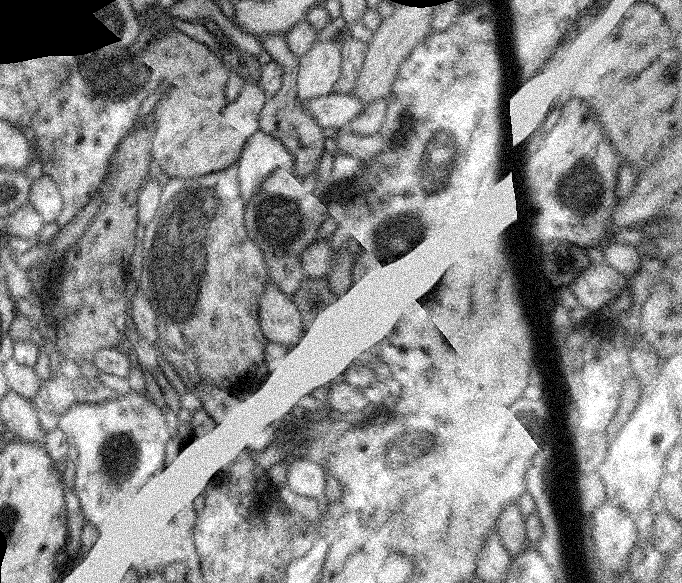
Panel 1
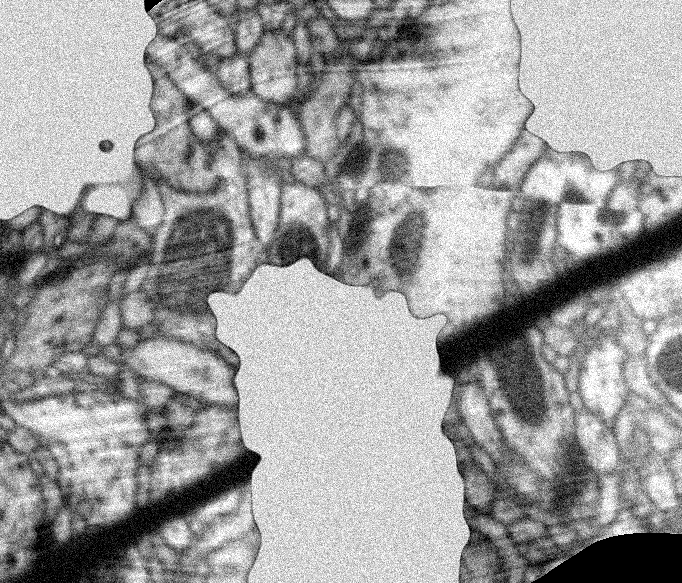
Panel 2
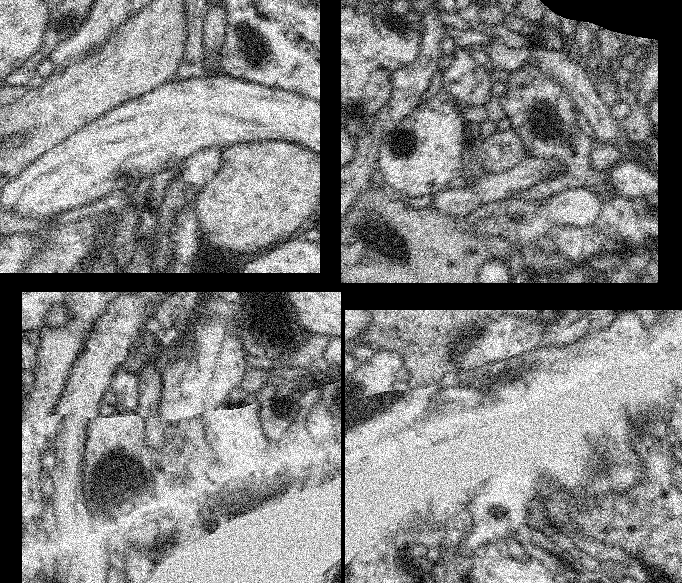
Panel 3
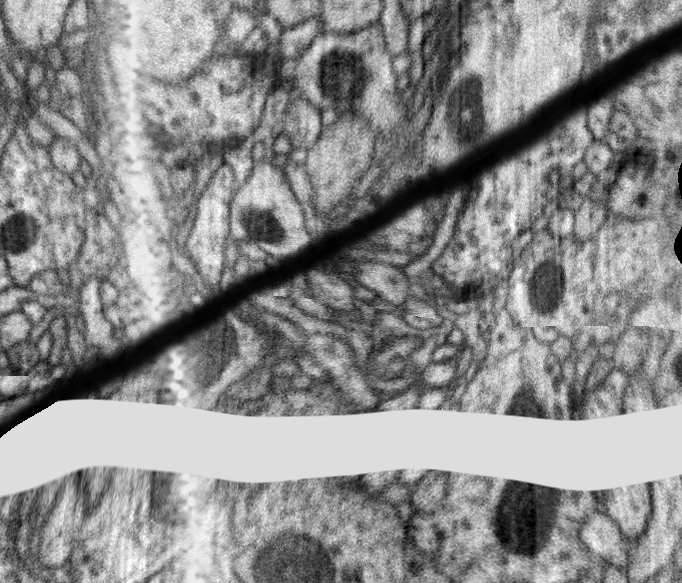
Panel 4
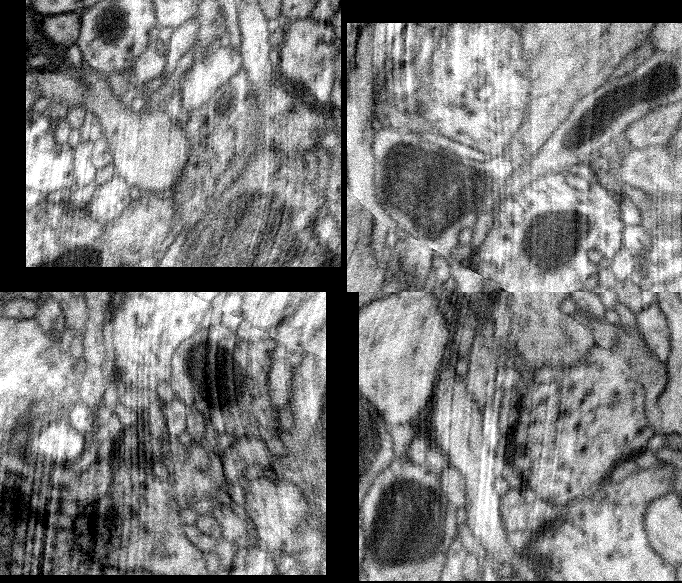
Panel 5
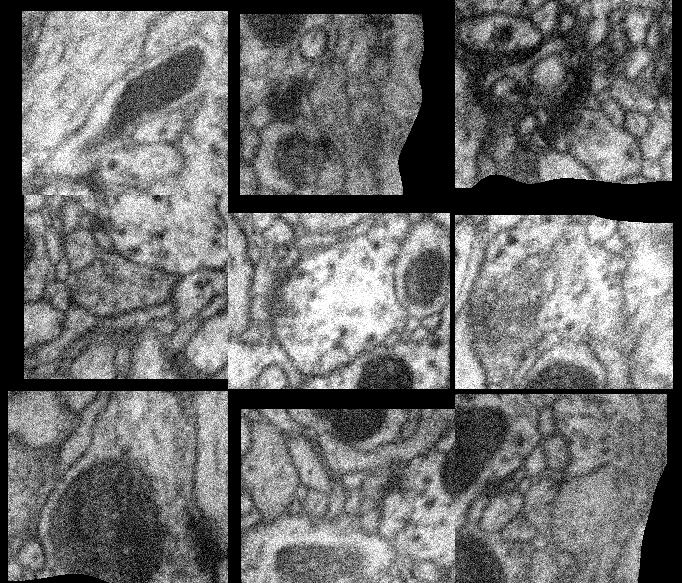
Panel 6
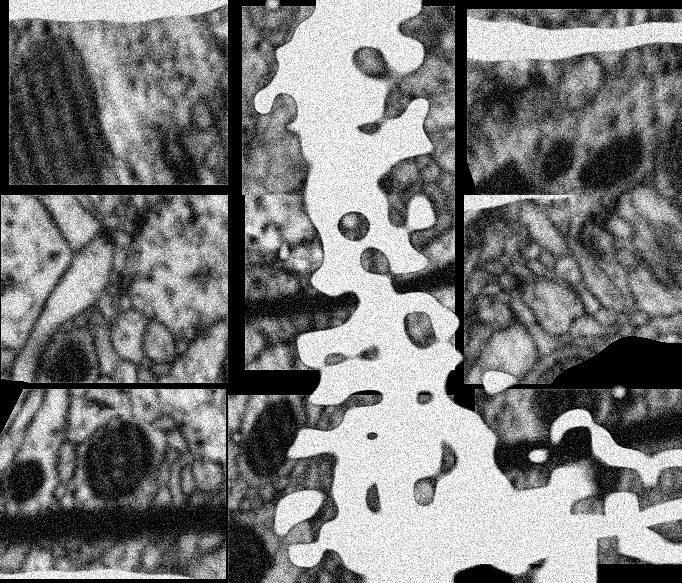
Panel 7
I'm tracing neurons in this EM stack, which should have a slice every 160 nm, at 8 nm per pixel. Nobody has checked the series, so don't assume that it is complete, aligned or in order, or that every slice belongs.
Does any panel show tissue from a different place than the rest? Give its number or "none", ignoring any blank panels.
3

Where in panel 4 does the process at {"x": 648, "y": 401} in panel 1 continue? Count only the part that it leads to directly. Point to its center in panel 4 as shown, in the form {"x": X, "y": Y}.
{"x": 629, "y": 491}

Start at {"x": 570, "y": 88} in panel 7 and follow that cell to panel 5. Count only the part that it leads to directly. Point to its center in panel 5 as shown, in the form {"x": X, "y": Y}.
{"x": 111, "y": 201}

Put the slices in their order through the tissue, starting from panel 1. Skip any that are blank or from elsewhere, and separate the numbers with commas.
1, 2, 4, 5, 6, 7

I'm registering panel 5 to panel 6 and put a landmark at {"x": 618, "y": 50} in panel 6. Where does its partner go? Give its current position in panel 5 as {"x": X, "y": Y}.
{"x": 159, "y": 456}

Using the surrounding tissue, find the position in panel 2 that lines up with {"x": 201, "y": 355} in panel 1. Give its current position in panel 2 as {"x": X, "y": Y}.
{"x": 206, "y": 346}

